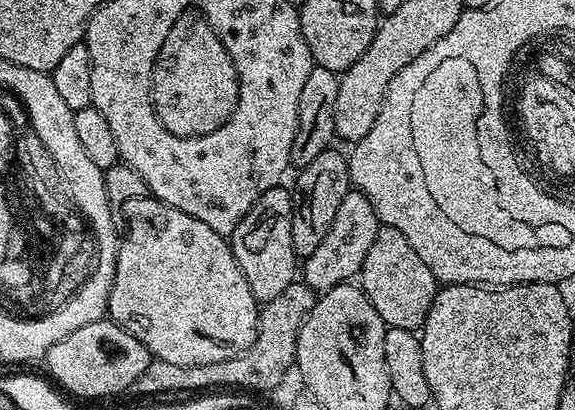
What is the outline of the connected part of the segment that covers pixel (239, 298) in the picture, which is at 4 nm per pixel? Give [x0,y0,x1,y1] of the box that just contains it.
[107,197,260,367]

